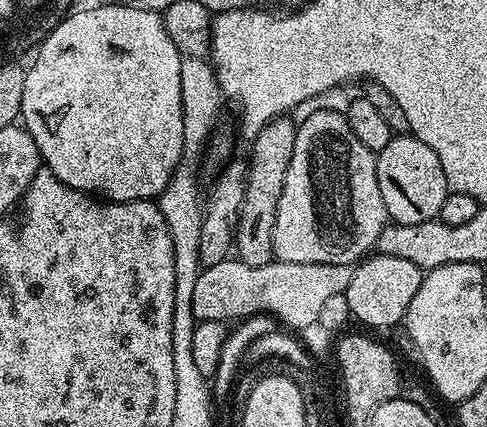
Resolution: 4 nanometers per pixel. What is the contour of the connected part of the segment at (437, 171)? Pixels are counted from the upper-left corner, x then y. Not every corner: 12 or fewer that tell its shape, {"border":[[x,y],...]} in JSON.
{"border":[[392,136],[375,158],[394,224],[436,220],[447,180],[421,139]]}

